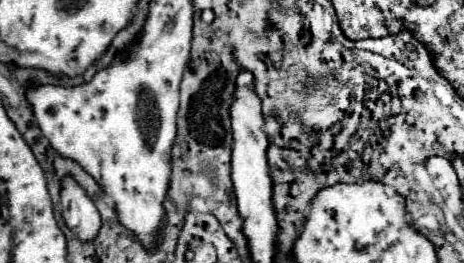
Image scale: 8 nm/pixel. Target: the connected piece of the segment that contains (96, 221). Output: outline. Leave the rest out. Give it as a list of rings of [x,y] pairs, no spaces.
[[[63,177],[61,181],[61,209],[63,221],[81,241],[95,239],[101,227],[99,211],[87,193],[83,193],[83,187],[75,185],[71,177]]]

